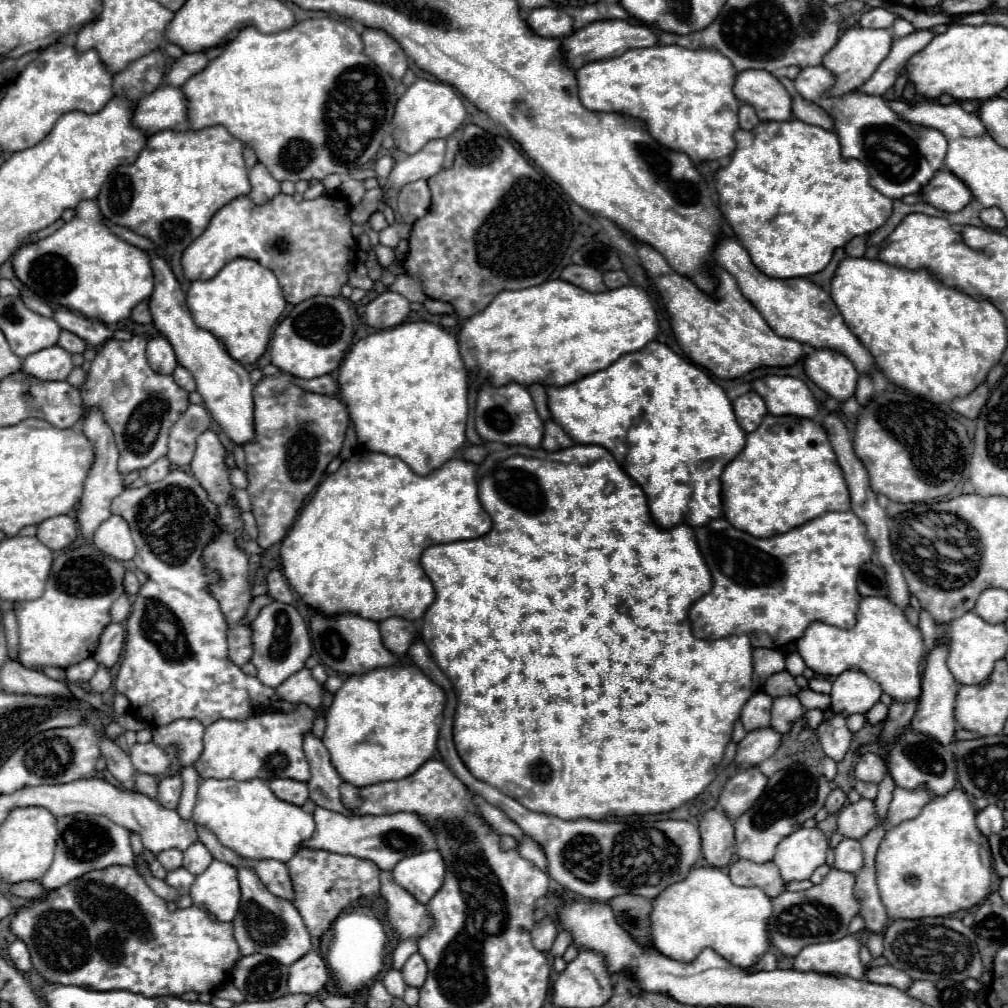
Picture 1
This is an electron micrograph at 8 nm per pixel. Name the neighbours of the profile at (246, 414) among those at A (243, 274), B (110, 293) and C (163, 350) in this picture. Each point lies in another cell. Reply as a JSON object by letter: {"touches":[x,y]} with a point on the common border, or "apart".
{"A":{"touches":[209,331]},"B":{"touches":[153,277]},"C":{"touches":[172,347]}}

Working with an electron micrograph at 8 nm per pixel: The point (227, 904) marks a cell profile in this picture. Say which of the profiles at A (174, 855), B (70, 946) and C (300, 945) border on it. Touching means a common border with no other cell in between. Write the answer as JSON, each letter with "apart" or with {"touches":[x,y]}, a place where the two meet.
{"A":"apart","B":{"touches":[211,914]},"C":{"touches":[240,893]}}

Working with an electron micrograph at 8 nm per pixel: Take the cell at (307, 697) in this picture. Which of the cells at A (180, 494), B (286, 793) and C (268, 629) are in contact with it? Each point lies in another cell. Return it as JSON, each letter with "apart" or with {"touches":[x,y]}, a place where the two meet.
{"A":{"touches":[283,699]},"B":"apart","C":{"touches":[290,676]}}

